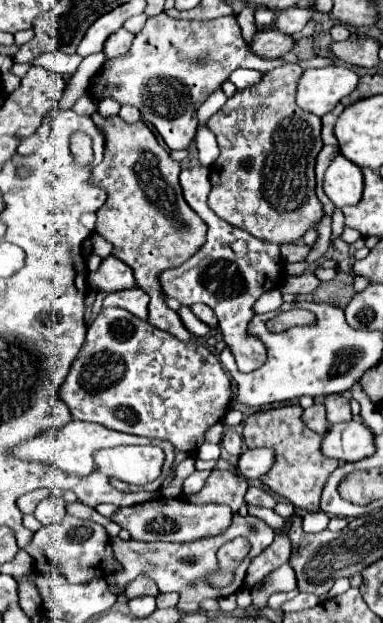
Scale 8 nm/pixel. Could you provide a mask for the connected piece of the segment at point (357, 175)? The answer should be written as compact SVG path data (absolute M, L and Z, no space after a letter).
M337 155L325 173L323 189L335 207L355 205L363 193L363 173L355 163Z

